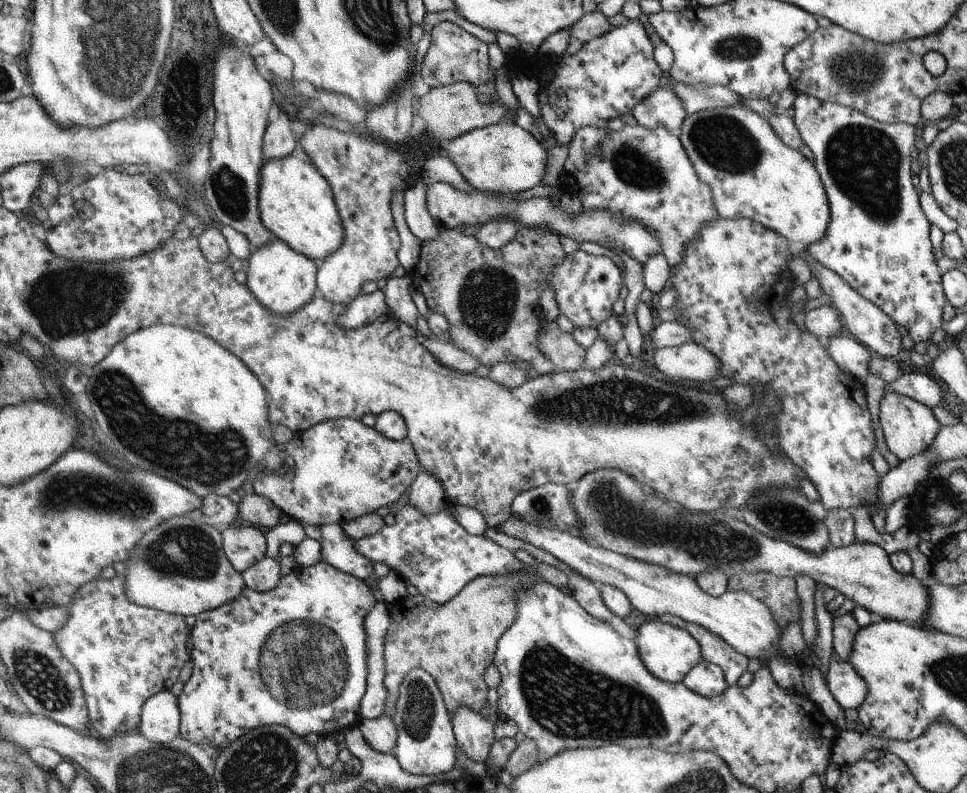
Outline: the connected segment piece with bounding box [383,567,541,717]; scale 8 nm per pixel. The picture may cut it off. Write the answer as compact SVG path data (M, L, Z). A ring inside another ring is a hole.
M528 567L523 573L506 573L505 575L490 575L471 580L466 586L457 589L454 598L438 604L424 595L408 596L390 605L390 626L383 644L385 660L384 684L388 691L385 712L391 717L395 713L395 702L400 694L401 682L405 676L419 668L429 672L437 681L446 700L450 712L460 705L468 705L474 712L480 713L481 708L488 703L486 694L488 688L484 684L484 670L492 664L492 658L497 652L499 641L505 632L517 620L517 596L521 591L532 588L535 581L540 581L540 574L534 567Z

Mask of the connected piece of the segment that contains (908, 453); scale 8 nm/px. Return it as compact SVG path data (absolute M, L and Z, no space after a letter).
M885 391L880 401L879 421L887 447L896 454L900 461L905 461L928 450L942 426L929 406L923 405L913 398L898 394L896 391Z

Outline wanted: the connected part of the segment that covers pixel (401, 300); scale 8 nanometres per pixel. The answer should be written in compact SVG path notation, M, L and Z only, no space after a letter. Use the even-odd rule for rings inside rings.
M405 273L402 277L388 278L383 291L389 310L393 312L394 316L416 329L419 313L410 295L412 284L411 275Z

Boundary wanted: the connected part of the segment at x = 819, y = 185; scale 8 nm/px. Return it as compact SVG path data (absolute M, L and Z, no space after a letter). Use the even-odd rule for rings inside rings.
M740 105L706 109L686 115L677 134L697 169L697 175L712 189L714 206L722 219L755 220L787 238L796 250L808 249L809 244L825 235L830 207L821 176L812 161L780 140L766 117Z

